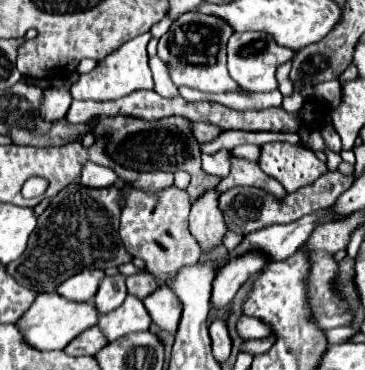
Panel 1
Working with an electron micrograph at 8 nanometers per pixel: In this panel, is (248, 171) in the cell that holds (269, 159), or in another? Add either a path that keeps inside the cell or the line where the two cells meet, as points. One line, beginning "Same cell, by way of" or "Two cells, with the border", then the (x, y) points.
Two cells, with the border (257, 162), (257, 164), (260, 164), (261, 170), (275, 178), (275, 180), (278, 180), (279, 184), (288, 193)

